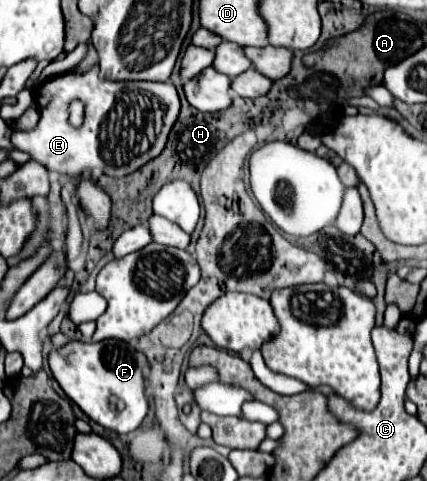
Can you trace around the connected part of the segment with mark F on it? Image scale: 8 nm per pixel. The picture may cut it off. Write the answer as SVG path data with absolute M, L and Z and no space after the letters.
M103 340L103 342L69 342L67 346L53 350L49 354L49 366L63 388L63 392L97 424L101 424L107 430L113 430L117 434L129 434L141 426L149 412L149 402L145 396L145 370L149 368L149 362L145 354L135 350L131 344L121 340Z

